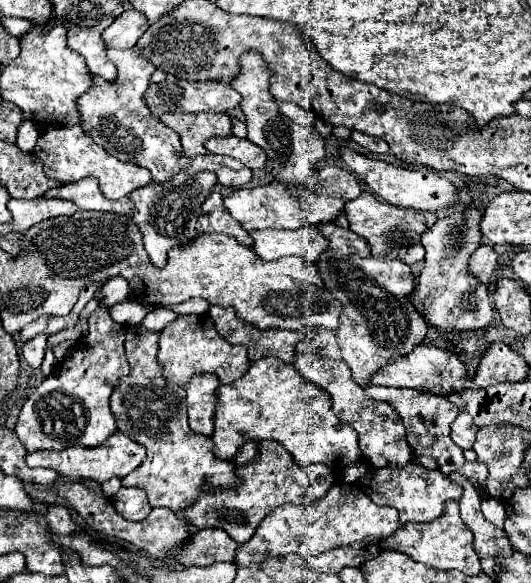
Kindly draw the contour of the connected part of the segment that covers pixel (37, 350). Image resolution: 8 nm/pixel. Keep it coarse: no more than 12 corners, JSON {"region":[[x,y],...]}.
{"region":[[43,335],[23,345],[23,357],[31,367],[39,367],[45,355]]}

